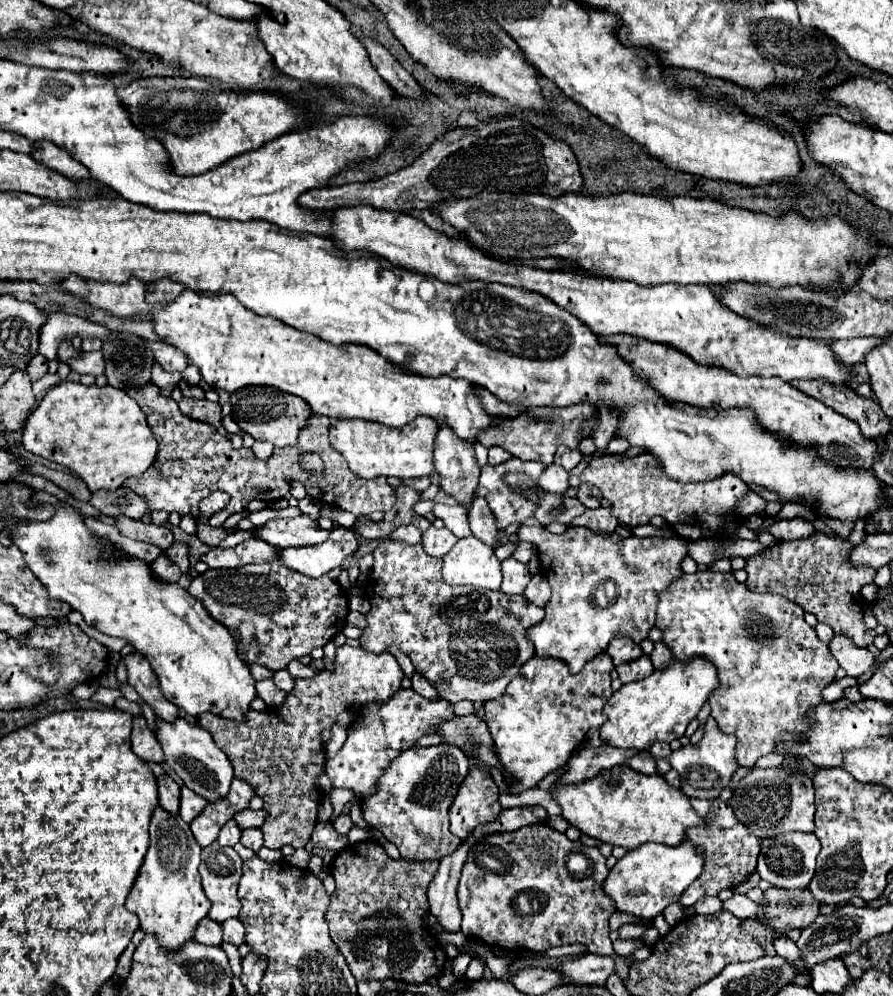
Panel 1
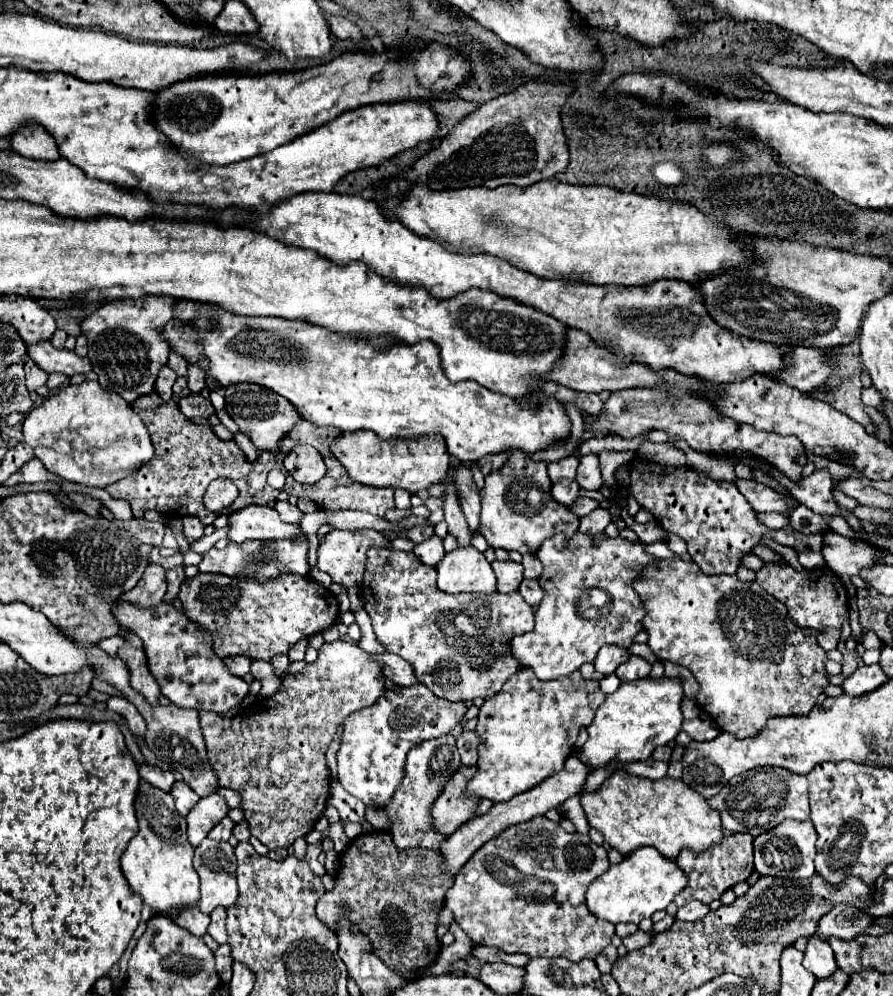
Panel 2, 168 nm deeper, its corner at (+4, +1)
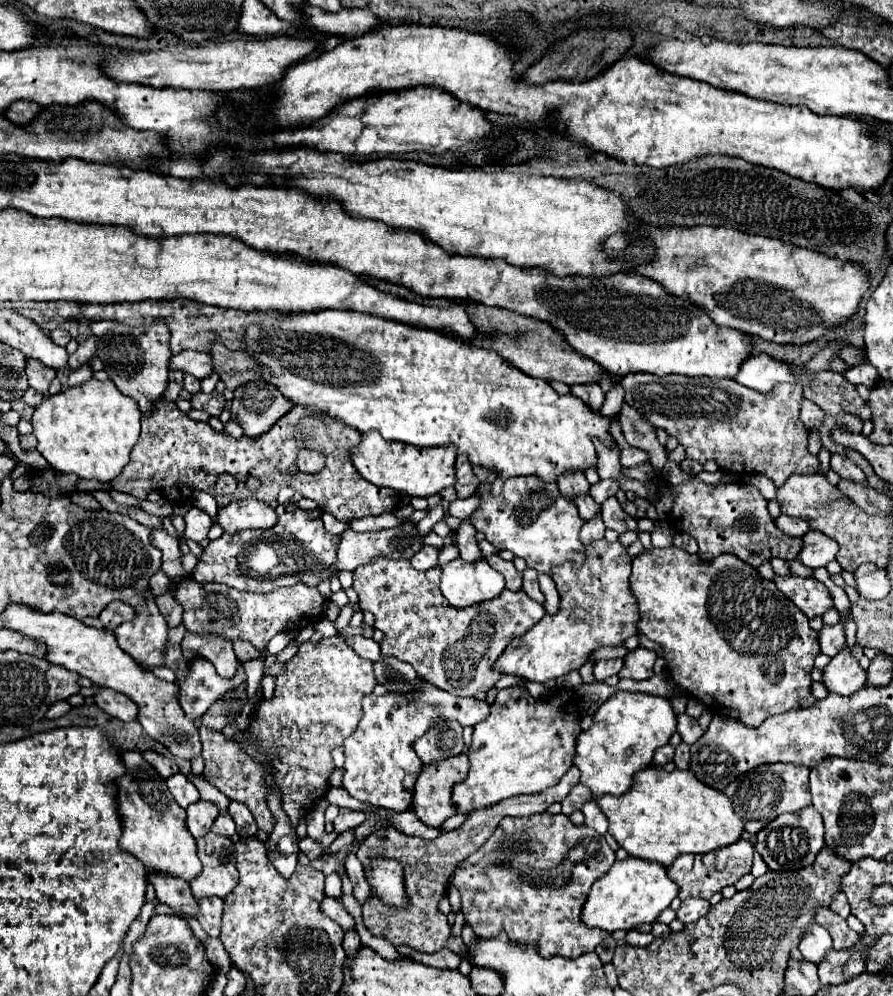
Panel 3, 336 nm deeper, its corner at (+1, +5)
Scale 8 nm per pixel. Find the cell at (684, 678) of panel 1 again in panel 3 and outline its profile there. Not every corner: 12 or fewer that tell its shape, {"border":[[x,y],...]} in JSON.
{"border":[[616,691],[576,739],[574,765],[594,799],[676,733],[670,699]]}

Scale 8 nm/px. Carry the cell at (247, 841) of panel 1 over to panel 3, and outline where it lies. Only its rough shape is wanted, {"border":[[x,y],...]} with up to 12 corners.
{"border":[[232,801],[228,811],[240,837],[254,837],[258,827],[248,807]]}

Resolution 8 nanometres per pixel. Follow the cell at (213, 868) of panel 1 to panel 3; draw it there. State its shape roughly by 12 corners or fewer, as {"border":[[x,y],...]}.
{"border":[[196,839],[204,869],[190,883],[196,899],[224,899],[238,885],[234,843]]}

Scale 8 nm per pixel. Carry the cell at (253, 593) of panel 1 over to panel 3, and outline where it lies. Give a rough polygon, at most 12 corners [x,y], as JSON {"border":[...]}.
{"border":[[184,579],[174,597],[196,635],[258,651],[324,619],[296,583],[270,593]]}

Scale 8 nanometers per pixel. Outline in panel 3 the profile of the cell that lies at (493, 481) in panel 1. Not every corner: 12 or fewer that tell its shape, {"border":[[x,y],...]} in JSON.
{"border":[[536,475],[480,483],[474,527],[550,573],[582,565],[582,519]]}

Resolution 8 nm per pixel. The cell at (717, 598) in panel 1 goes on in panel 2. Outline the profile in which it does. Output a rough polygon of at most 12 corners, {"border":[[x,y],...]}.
{"border":[[679,555],[633,583],[721,731],[807,715],[825,651],[759,583]]}

